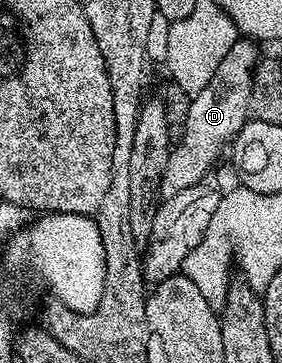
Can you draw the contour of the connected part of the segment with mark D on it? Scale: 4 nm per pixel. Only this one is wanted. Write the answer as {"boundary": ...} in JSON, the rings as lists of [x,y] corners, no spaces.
{"boundary":[[[240,41],[228,51],[228,57],[220,63],[220,69],[204,91],[198,92],[190,101],[186,124],[181,128],[182,140],[173,144],[168,165],[164,169],[162,189],[163,200],[170,200],[190,186],[203,182],[222,155],[226,146],[231,146],[235,137],[251,118],[250,98],[254,88],[254,72],[260,62],[255,44]]]}

